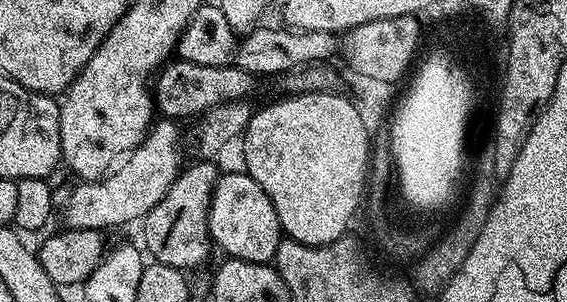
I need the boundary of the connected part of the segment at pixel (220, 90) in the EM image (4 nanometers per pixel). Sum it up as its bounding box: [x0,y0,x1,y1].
[152,59,255,122]

